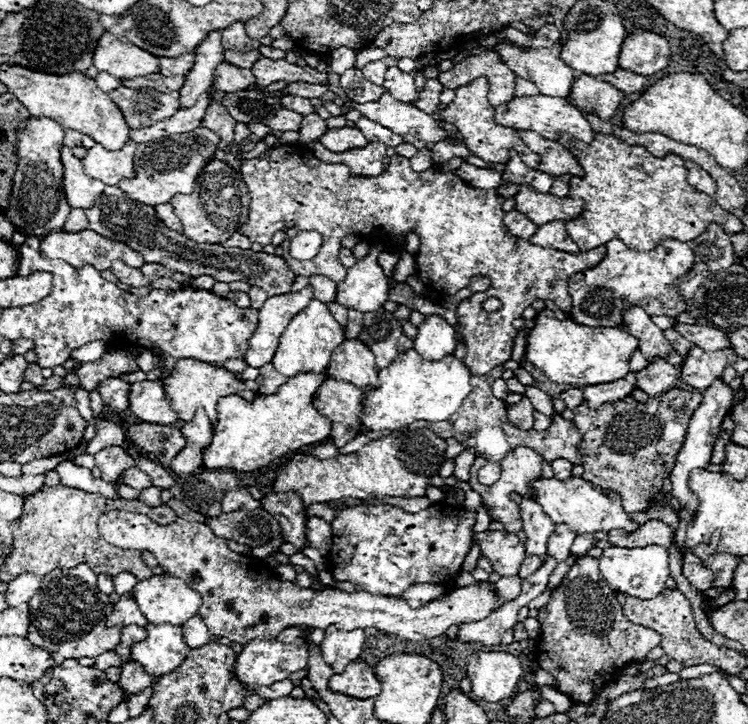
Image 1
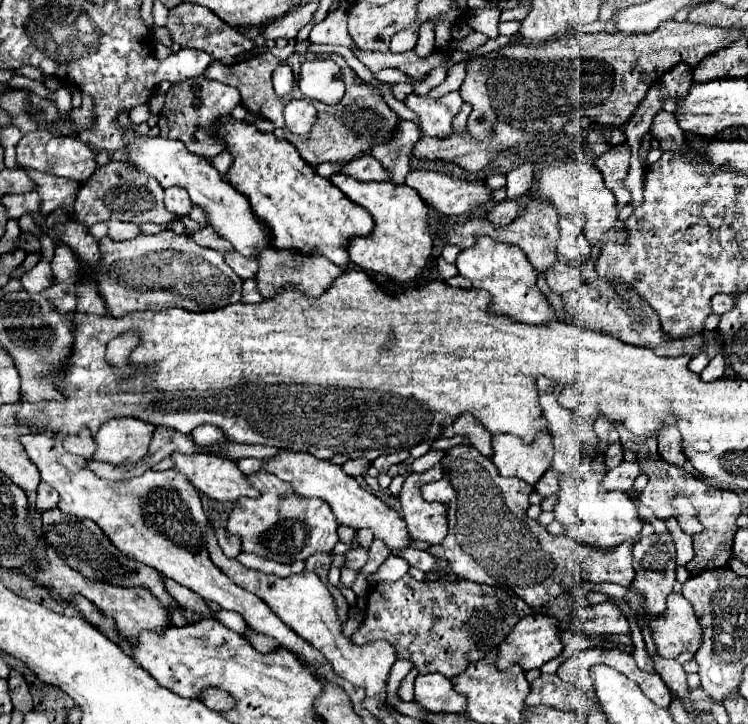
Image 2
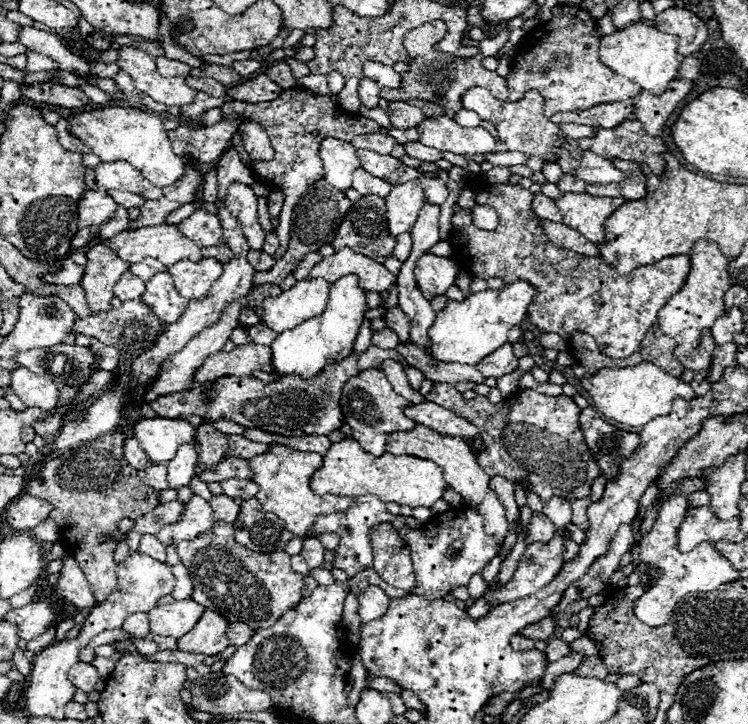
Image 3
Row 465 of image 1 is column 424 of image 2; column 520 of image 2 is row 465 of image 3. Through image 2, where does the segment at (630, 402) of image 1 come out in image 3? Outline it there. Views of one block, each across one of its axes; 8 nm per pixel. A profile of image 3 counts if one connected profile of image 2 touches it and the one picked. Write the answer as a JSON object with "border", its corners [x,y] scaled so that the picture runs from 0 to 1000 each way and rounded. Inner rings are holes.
{"border":[[[791,561],[775,569],[775,591],[791,630],[799,635],[799,644],[813,663],[824,657],[829,638],[856,613],[853,599],[826,594],[824,588],[807,583],[802,569],[797,569]]]}

